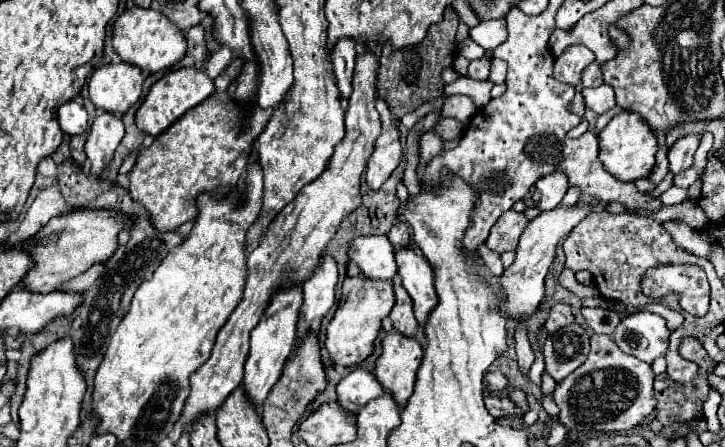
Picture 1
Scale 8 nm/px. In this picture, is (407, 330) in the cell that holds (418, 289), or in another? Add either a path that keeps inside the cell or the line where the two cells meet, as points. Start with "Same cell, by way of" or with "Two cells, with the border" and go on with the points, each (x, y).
Two cells, with the border (401, 284), (404, 287), (404, 290), (408, 292), (409, 297), (412, 298), (414, 316), (417, 318), (419, 326), (419, 334)

